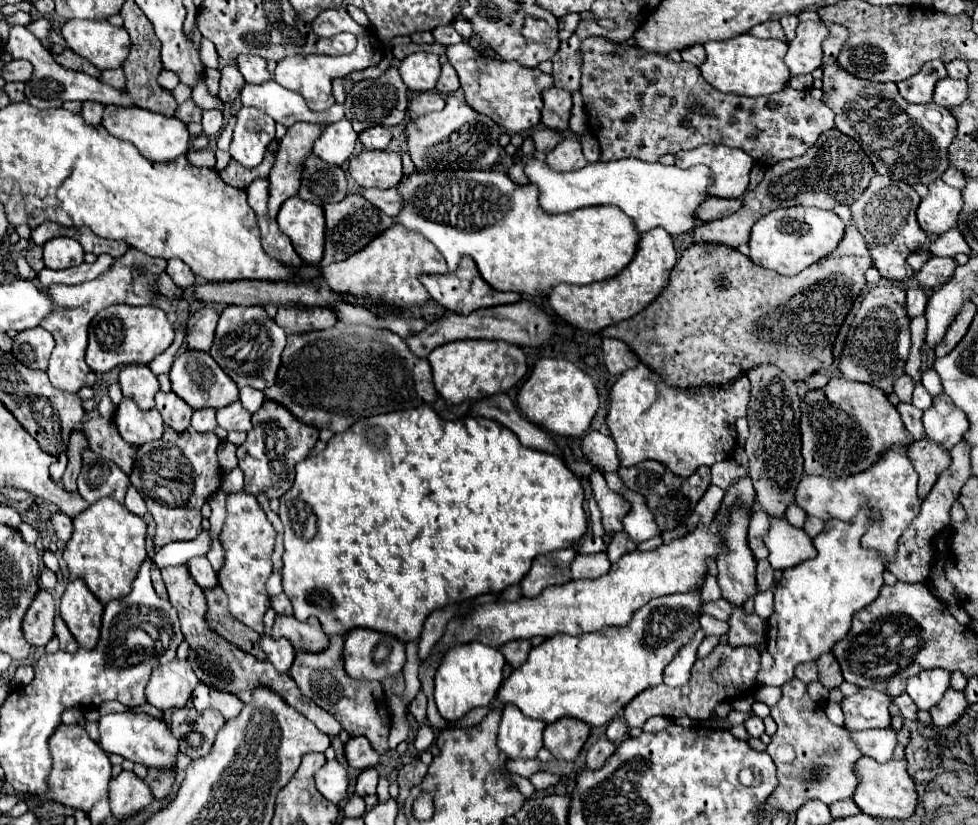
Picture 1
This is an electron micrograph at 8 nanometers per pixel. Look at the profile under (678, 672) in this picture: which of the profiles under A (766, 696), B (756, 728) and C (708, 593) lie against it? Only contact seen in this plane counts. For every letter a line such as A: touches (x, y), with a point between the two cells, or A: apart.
A: apart
B: apart
C: apart

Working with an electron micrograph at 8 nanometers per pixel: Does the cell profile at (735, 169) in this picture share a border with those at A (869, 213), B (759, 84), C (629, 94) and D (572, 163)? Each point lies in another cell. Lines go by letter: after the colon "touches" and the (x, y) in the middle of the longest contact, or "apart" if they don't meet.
A: apart
B: apart
C: touches (719, 143)
D: apart

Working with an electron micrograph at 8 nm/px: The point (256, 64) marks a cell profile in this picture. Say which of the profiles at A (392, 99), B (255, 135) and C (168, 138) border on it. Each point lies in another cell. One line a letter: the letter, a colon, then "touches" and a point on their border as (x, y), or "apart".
A: apart
B: apart
C: apart

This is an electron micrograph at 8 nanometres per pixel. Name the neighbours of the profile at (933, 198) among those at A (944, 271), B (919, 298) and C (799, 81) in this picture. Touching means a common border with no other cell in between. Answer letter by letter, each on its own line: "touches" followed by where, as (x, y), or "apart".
A: apart
B: apart
C: apart

